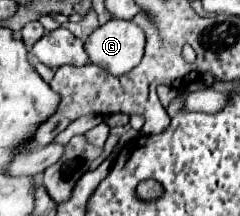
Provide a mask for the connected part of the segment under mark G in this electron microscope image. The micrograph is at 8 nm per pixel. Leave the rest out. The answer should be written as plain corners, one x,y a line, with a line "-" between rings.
109,20
85,42
89,60
109,74
121,76
133,70
145,50
145,32
131,20

